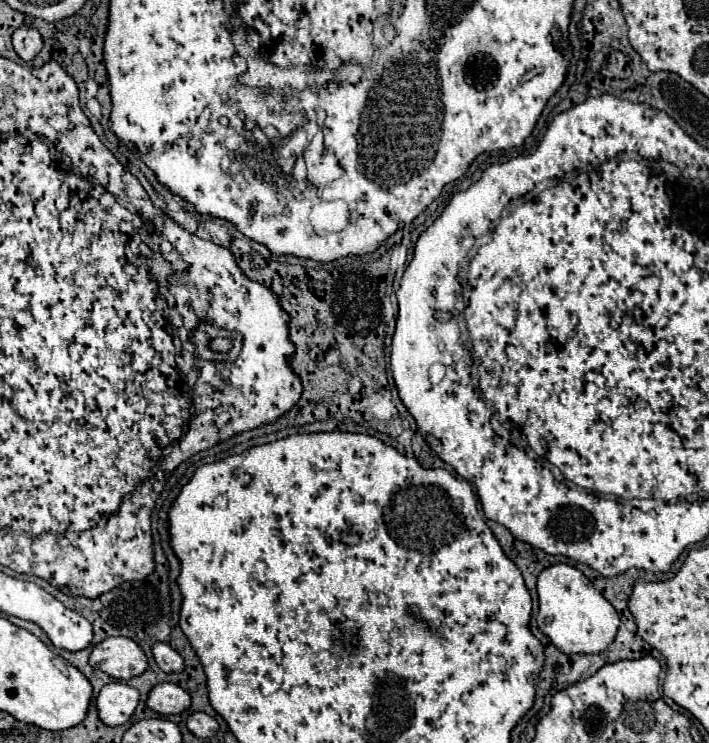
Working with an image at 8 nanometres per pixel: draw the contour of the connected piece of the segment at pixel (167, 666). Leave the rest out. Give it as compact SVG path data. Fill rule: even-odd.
M156 644L152 648L154 652L154 658L156 658L156 664L160 666L160 670L164 672L182 672L184 670L184 660L182 656L170 646L170 644Z

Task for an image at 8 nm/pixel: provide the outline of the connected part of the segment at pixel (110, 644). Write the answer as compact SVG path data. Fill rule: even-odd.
M108 638L94 646L90 664L116 680L140 676L148 668L144 650L130 638Z

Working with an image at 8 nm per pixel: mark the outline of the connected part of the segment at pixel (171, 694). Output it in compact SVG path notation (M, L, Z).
M168 682L154 686L148 696L148 708L166 716L182 714L184 710L190 708L190 704L192 704L190 694L178 684L168 684Z

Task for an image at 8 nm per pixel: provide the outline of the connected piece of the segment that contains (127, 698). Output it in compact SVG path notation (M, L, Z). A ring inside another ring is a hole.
M124 682L106 684L98 694L98 714L108 726L120 726L130 720L140 700L140 692Z

